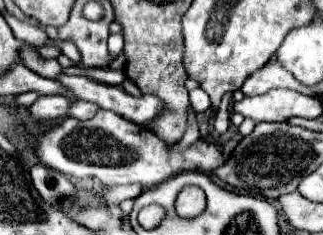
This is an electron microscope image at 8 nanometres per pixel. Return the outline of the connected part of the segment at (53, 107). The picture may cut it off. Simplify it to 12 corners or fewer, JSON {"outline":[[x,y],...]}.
{"outline":[[40,96],[28,114],[34,122],[66,116],[70,100]]}

